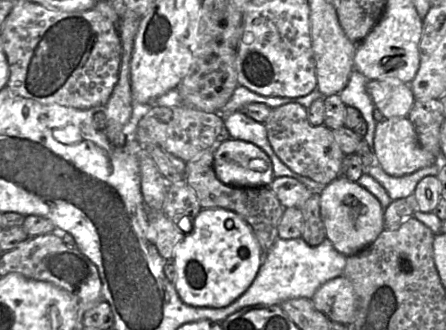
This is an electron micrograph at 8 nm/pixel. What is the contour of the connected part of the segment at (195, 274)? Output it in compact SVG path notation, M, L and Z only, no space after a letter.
M224 208L202 209L172 259L176 269L174 287L181 300L193 307L207 308L226 307L239 298L252 285L263 262L260 245L249 225Z

